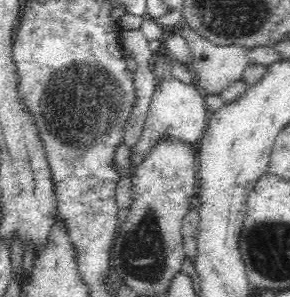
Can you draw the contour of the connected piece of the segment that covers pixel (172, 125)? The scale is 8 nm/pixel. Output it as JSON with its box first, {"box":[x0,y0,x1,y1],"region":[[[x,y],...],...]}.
{"box":[131,78,213,165],"region":[[[163,78],[154,88],[150,108],[146,115],[143,131],[137,143],[131,147],[131,164],[139,165],[146,159],[153,145],[159,141],[159,137],[174,137],[185,143],[197,145],[203,137],[208,119],[213,111],[205,102],[205,94],[197,84],[187,84],[177,78]]]}

